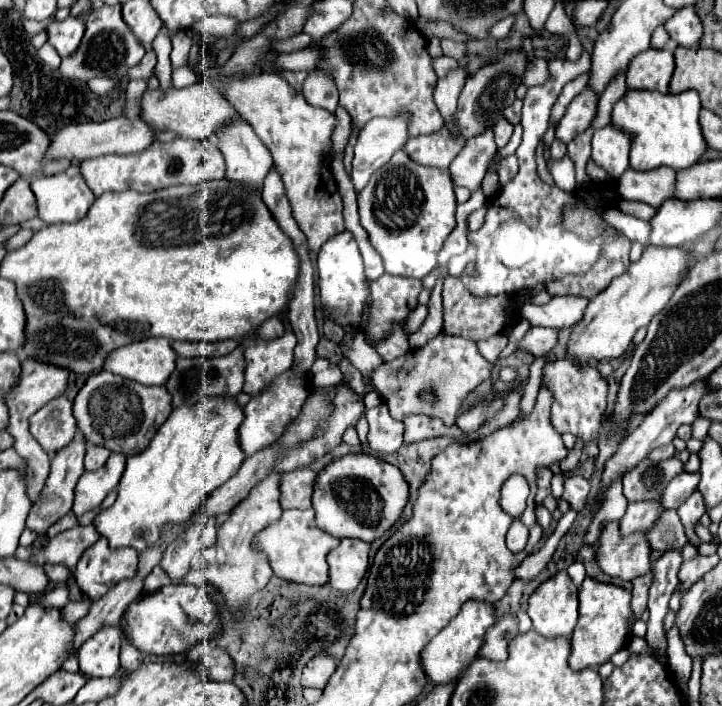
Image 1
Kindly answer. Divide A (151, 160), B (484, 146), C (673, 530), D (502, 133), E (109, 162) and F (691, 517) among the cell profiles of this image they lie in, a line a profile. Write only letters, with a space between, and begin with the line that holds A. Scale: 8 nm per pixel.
A E
B
C
D
F

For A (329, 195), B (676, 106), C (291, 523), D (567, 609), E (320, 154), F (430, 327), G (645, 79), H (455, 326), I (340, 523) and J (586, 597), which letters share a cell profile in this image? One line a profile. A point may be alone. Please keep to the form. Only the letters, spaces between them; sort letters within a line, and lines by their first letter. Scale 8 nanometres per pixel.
A E
B
C
D
F
G
H
I
J

